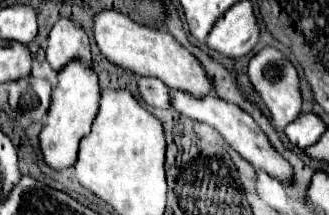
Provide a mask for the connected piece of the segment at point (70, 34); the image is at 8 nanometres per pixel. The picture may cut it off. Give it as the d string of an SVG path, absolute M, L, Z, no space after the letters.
M59 18L51 28L45 54L53 70L61 70L73 58L83 58L91 62L89 36L85 28L73 18Z

